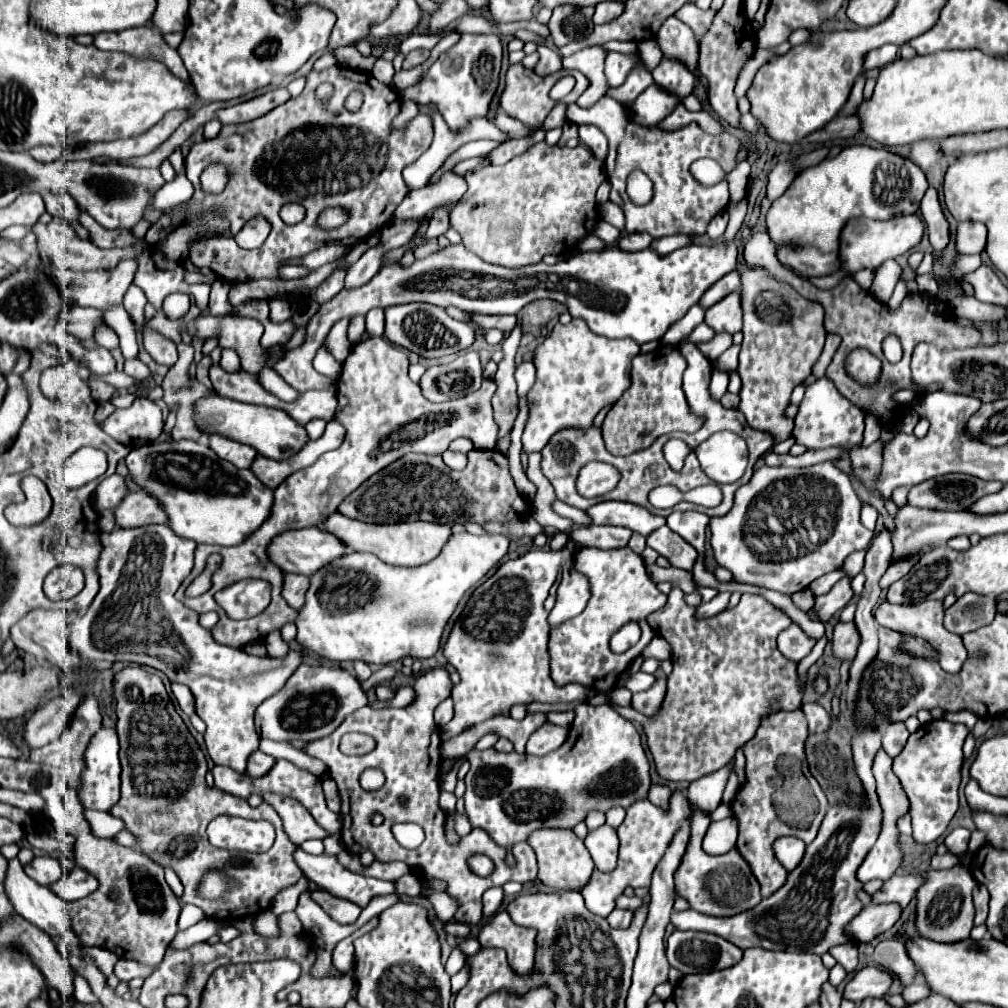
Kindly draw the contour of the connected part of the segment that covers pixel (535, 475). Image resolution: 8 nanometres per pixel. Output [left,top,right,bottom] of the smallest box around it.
[527,453,573,531]

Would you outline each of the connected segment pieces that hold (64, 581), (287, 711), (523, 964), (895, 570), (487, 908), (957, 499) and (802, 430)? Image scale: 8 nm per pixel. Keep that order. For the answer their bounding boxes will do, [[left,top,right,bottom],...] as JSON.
[[45,565,83,599],[255,663,367,741],[477,911,535,975],[879,555,921,589],[483,887,503,917],[909,473,1003,511],[793,377,865,451]]

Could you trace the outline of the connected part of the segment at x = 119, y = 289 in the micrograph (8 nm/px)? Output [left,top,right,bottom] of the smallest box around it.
[49,261,137,309]

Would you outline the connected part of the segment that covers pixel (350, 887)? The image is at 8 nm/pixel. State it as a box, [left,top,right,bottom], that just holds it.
[295,847,395,907]

